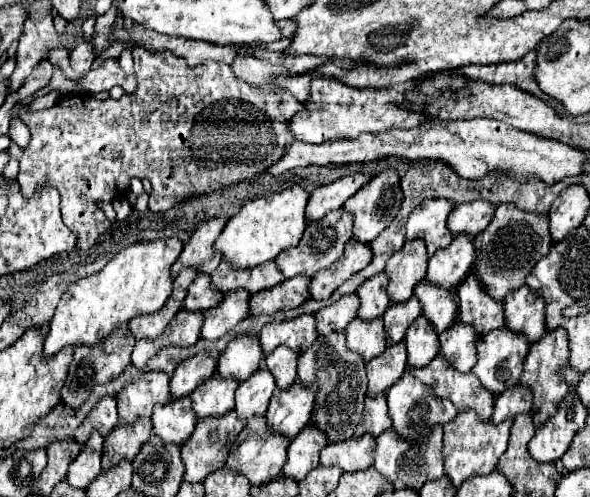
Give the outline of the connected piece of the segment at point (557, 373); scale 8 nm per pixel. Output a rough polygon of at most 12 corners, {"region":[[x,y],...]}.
{"region":[[565,329],[529,349],[519,383],[533,391],[537,429],[571,391]]}

